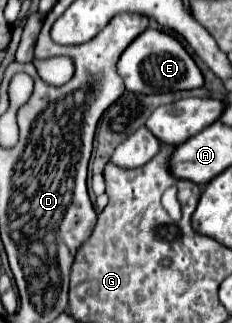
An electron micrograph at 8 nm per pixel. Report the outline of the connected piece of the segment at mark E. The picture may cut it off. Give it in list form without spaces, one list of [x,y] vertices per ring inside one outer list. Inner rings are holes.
[[[150,27],[126,47],[126,51],[118,61],[118,73],[124,79],[128,91],[138,91],[146,95],[186,91],[186,89],[196,89],[204,85],[202,71],[198,69],[190,53],[184,49],[184,45],[174,35],[162,29],[150,29]]]

